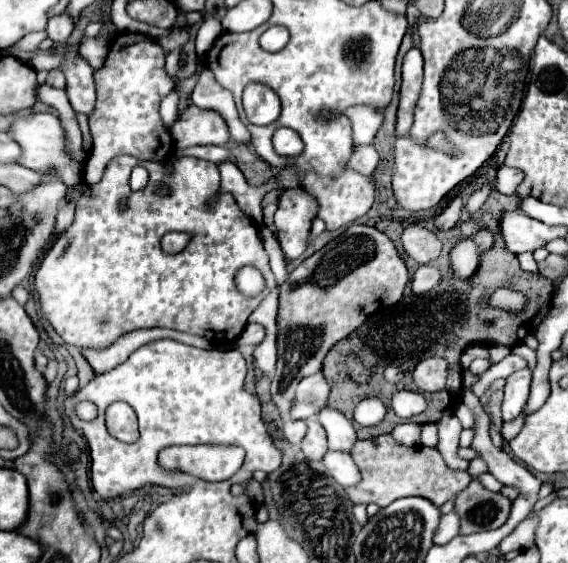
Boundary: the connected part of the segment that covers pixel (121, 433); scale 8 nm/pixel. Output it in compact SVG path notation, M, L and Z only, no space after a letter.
M125 402L110 404L105 413L106 427L111 436L122 442L139 438L138 420L134 410Z

